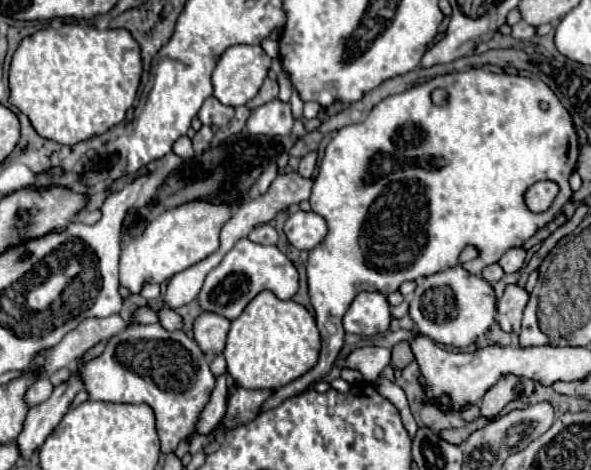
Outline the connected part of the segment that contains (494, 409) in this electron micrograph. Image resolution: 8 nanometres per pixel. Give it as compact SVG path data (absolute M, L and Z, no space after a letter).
M503 375L483 395L483 399L481 399L481 415L487 417L487 419L493 419L495 415L499 415L499 411L507 403L511 403L513 399L517 399L521 391L523 391L523 395L531 395L533 381L523 379L523 377L517 377L517 375Z

